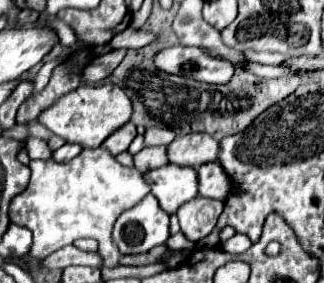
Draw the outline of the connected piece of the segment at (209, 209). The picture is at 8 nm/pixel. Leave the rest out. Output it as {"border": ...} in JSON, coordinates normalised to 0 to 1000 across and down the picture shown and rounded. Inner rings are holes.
{"border":[[[599,696],[593,710],[568,717],[549,739],[549,774],[574,845],[611,859],[636,830],[648,830],[654,809],[667,802],[679,739],[691,739],[685,710],[654,710],[630,696]]]}

